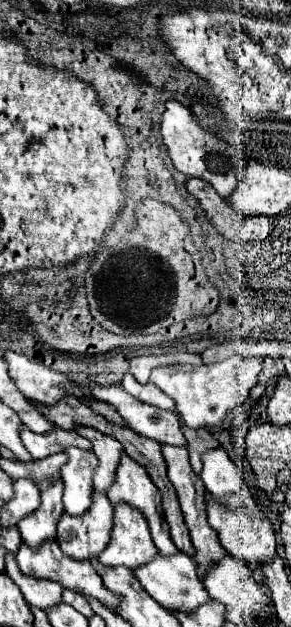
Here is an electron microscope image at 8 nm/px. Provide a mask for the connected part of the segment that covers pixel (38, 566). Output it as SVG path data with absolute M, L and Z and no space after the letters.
M55 539L49 541L49 545L41 545L41 549L29 549L25 543L21 543L21 547L17 551L17 563L19 563L19 567L21 567L21 571L25 575L59 582L66 589L83 591L87 595L97 597L101 603L105 603L113 611L117 609L119 597L103 587L103 581L97 575L97 571L91 567L91 563L89 561L71 561L71 557L65 557L65 553L61 553Z

